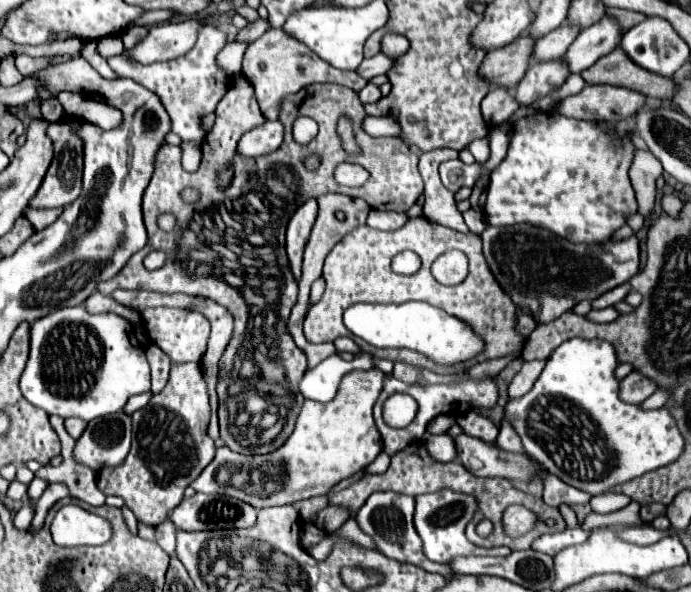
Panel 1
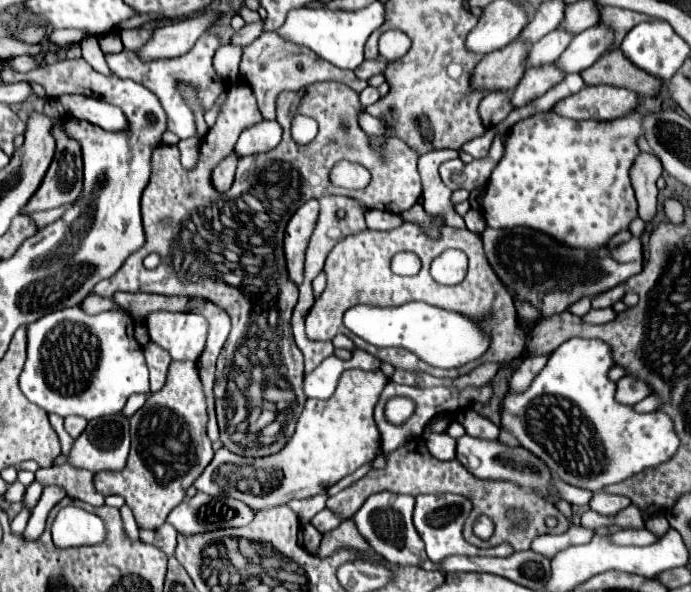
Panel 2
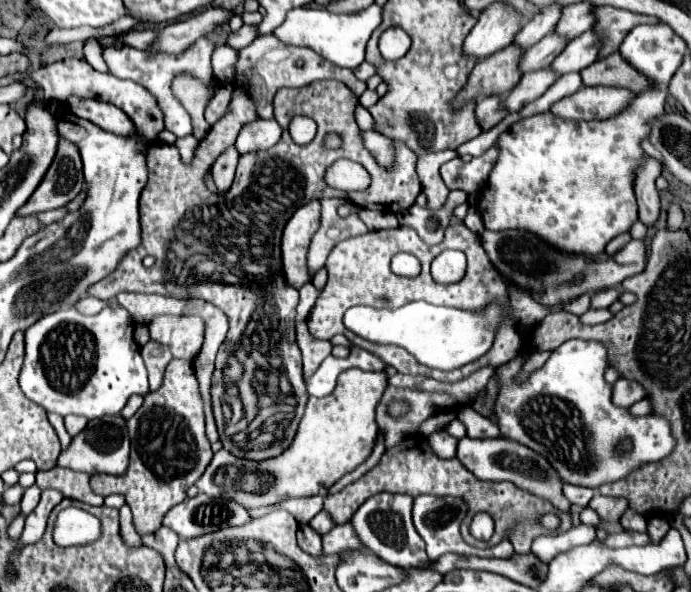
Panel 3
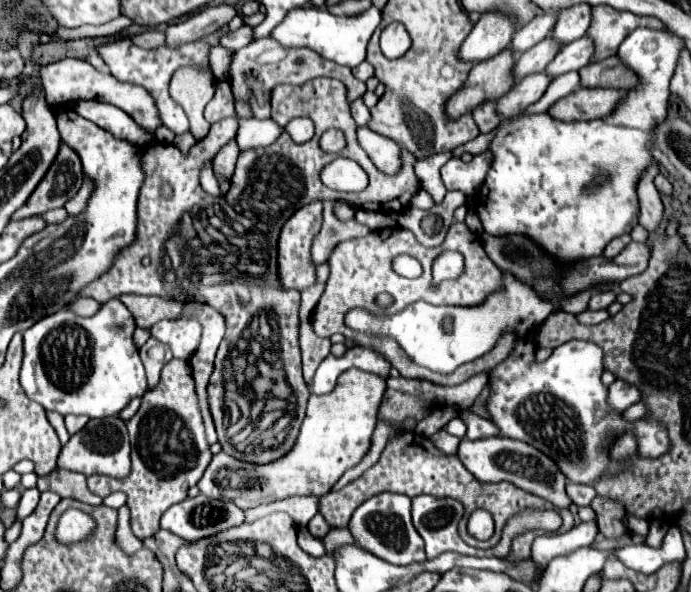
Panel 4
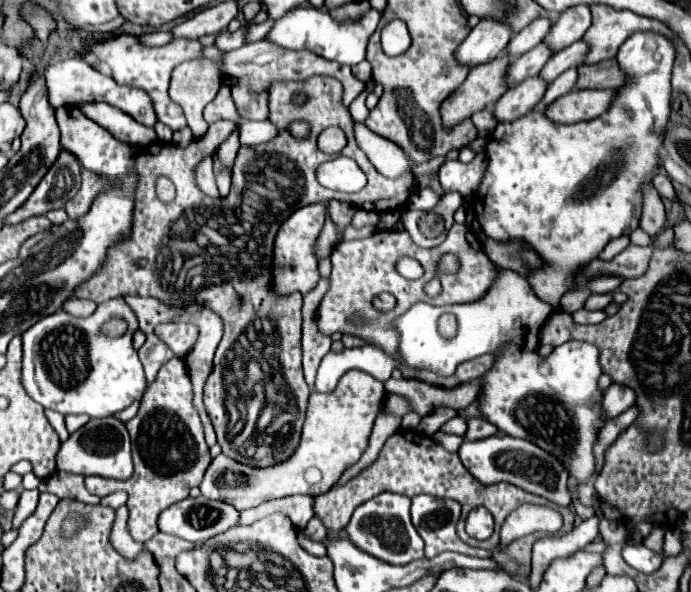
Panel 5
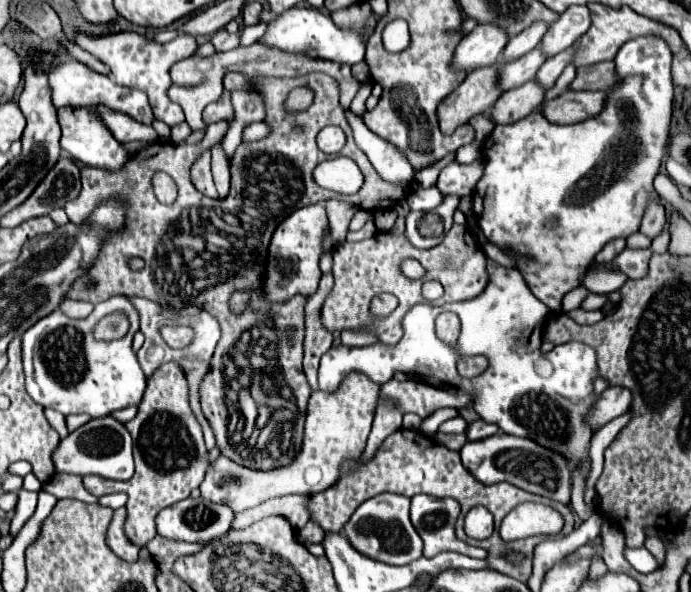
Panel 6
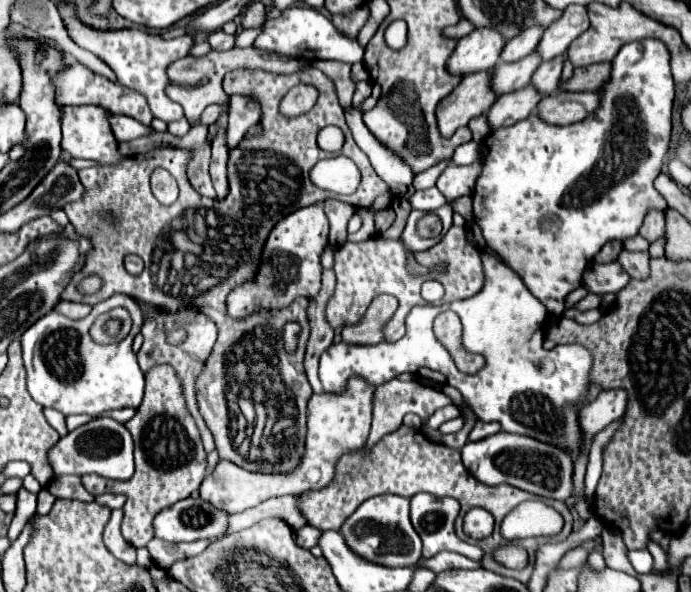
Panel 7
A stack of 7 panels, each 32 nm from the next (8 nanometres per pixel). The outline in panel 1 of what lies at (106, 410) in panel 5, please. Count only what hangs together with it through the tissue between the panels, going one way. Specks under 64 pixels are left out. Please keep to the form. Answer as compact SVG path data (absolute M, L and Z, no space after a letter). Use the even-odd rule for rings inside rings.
M84 306L60 308L60 312L52 312L52 314L48 314L48 316L44 316L44 320L36 320L36 322L30 324L30 356L28 356L26 368L24 368L24 372L22 372L22 378L20 378L20 390L22 390L22 394L24 394L24 398L26 398L28 402L32 402L34 406L46 410L48 414L56 414L56 416L62 416L62 418L78 416L78 418L90 422L90 420L94 420L94 418L120 412L130 396L142 394L142 392L150 392L150 366L148 366L148 362L146 362L144 348L140 346L140 342L138 342L136 336L134 336L134 326L132 326L126 318L122 318L122 316L118 316L118 314L112 314L112 312L106 312L106 314L88 314Z

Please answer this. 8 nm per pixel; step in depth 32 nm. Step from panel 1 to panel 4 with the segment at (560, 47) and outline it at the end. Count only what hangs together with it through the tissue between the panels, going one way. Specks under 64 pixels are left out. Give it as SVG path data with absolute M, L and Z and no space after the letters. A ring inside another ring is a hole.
M544 38L540 44L530 48L528 52L520 54L514 62L514 68L512 68L516 82L528 74L542 72L544 66L548 64L548 60L552 60L552 56L556 56L556 50L560 50L560 46L556 42L552 42L552 38Z

